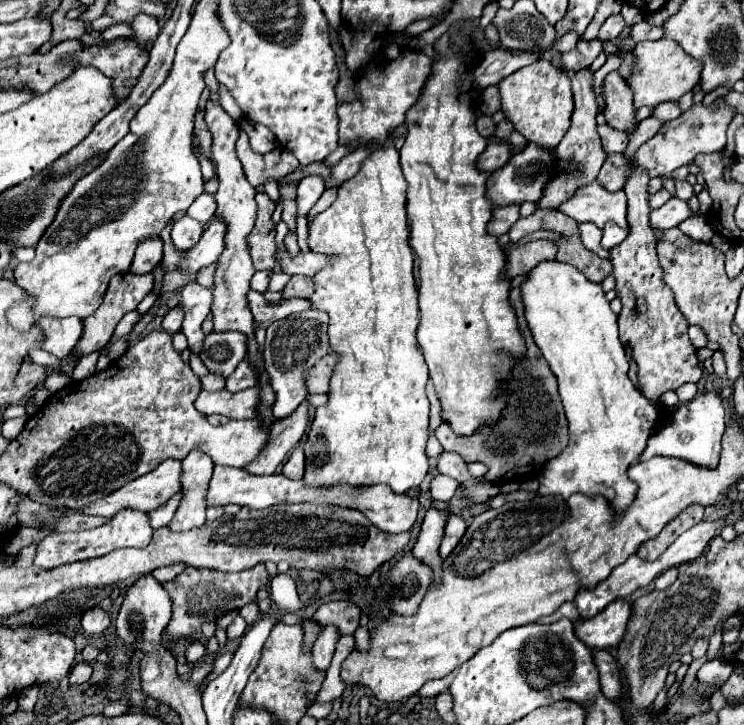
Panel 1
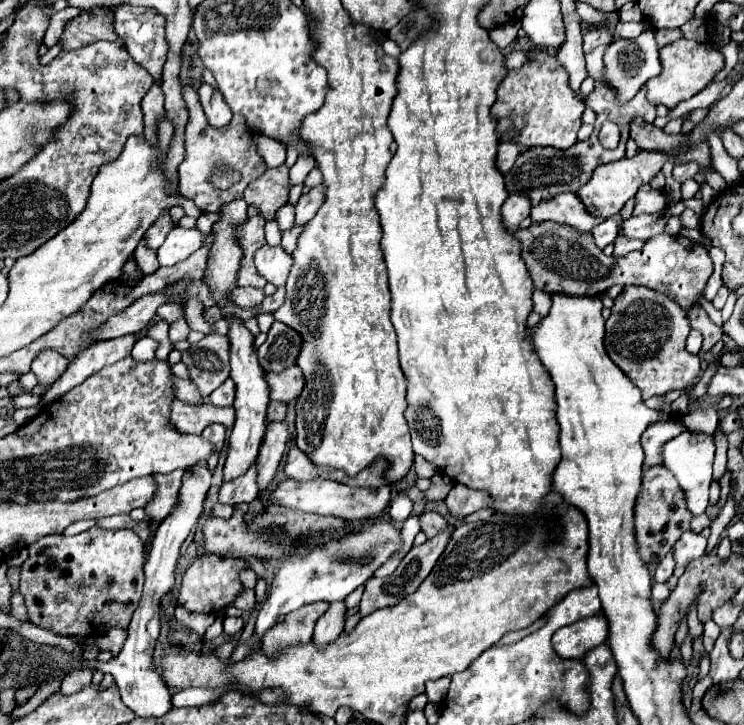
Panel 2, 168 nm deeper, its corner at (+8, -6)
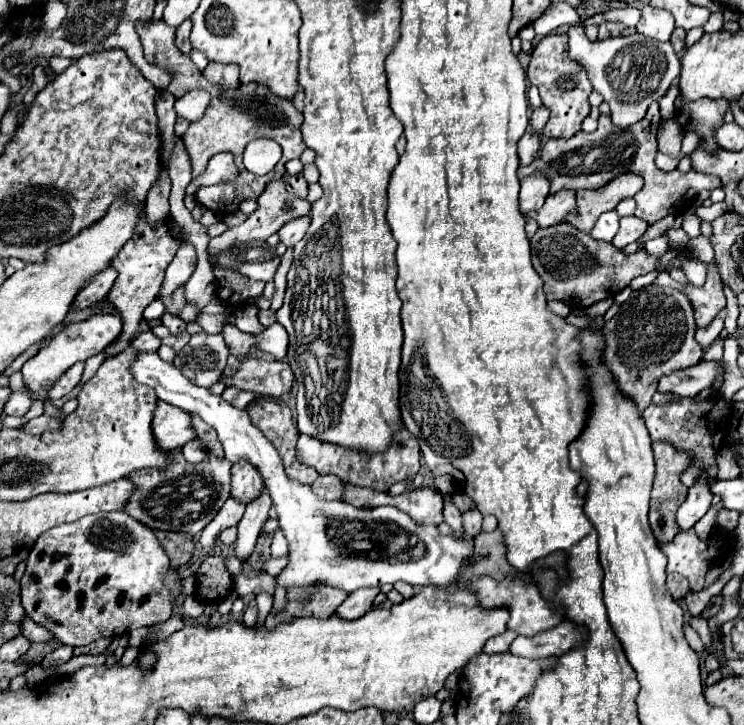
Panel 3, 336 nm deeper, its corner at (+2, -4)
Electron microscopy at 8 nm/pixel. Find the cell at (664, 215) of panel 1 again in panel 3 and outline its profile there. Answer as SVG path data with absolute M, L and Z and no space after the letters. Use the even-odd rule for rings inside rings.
M638 216L622 218L622 220L620 220L620 230L618 230L618 234L614 236L612 244L614 244L616 248L624 248L624 246L636 242L636 240L646 232L646 228L648 228L648 224L646 224L642 218L638 218Z

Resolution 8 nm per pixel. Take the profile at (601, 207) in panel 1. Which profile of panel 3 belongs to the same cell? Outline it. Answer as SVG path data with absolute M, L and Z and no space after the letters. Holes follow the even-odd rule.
M560 190L556 194L550 194L544 202L544 206L536 212L532 212L530 216L542 226L550 226L550 224L560 224L566 222L568 216L576 210L576 194L570 190Z

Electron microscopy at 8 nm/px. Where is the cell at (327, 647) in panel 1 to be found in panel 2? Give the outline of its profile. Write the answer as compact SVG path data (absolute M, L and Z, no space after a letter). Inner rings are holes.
M332 602L330 608L320 616L316 630L314 630L314 642L316 646L326 646L334 642L340 632L344 630L344 616L346 616L346 604L344 602Z

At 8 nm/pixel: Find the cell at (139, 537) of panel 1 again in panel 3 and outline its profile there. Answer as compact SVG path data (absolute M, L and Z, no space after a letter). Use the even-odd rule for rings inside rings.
M98 512L98 514L90 514L90 516L84 516L80 518L78 522L74 524L62 524L62 526L56 526L56 528L50 528L48 532L44 532L36 544L32 546L30 550L30 556L28 556L28 564L26 564L26 572L20 580L20 586L22 586L22 606L26 610L26 614L40 626L44 626L46 630L50 630L62 644L68 644L68 646L86 646L98 638L114 638L114 636L122 636L134 628L140 628L140 626L148 626L148 624L154 624L158 620L168 620L170 614L172 614L172 600L170 600L170 592L164 588L162 584L162 572L170 566L170 560L166 556L166 552L162 550L160 542L156 540L154 532L150 528L146 528L142 522L134 520L132 516L128 516L126 512Z

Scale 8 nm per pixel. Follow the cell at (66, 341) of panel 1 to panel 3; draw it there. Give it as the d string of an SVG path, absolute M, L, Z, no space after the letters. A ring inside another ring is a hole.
M78 362L78 364L70 366L70 368L66 370L66 374L62 374L62 376L54 382L54 388L50 388L50 398L58 400L58 398L70 394L70 392L74 390L74 386L80 382L82 370L84 370L84 362Z

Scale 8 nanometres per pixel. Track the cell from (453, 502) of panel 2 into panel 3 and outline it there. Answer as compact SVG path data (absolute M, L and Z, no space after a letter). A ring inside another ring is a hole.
M470 508L462 514L462 522L464 522L464 530L468 536L476 536L482 530L482 514L476 508Z

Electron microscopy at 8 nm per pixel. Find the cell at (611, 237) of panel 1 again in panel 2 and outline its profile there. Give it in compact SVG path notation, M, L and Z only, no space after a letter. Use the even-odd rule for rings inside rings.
M612 216L612 218L606 218L602 224L594 226L592 228L592 236L594 236L594 242L600 250L604 250L608 244L612 244L618 236L618 216Z

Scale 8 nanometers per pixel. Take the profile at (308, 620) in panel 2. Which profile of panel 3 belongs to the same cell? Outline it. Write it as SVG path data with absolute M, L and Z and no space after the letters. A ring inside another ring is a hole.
M296 588L288 592L288 604L278 614L268 614L266 618L266 630L274 630L278 624L292 622L302 616L314 616L314 618L330 618L334 610L346 600L348 592L336 590L336 588Z

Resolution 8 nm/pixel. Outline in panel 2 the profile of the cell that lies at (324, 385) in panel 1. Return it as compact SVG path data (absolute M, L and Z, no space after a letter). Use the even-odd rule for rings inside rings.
M290 366L282 372L264 370L264 380L270 390L270 400L278 400L278 402L296 400L300 390L304 388L304 374L300 374L298 366Z

